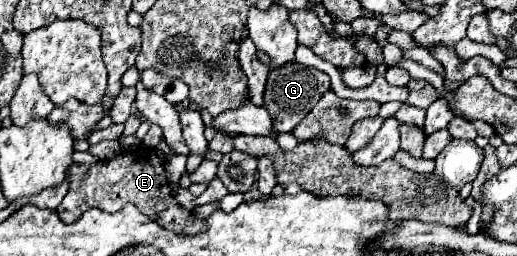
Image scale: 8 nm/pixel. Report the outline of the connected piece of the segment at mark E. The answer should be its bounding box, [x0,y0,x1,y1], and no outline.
[56,146,204,236]

